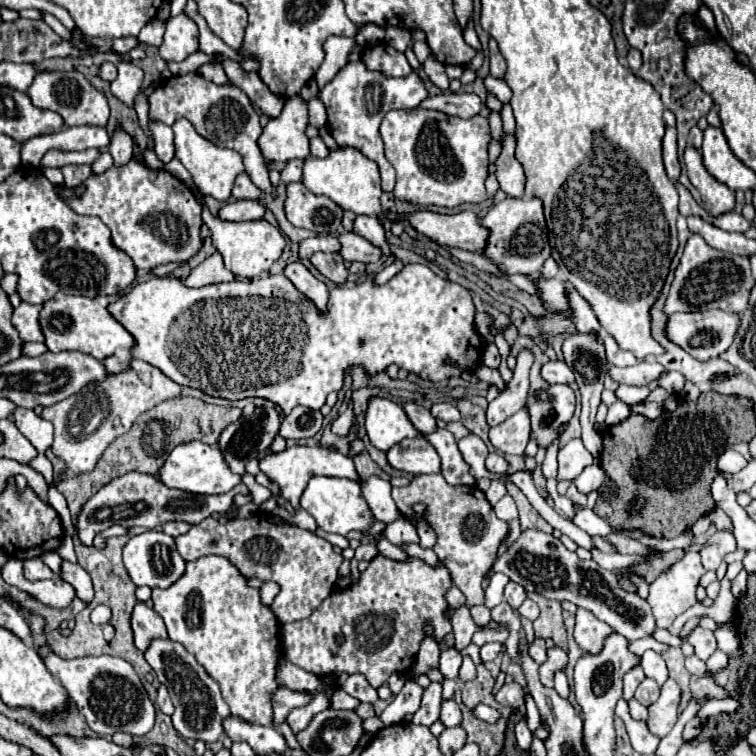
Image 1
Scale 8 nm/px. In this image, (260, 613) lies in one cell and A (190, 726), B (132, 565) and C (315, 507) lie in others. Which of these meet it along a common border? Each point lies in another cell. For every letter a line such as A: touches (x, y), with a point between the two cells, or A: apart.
A: touches (205, 671)
B: touches (173, 581)
C: apart

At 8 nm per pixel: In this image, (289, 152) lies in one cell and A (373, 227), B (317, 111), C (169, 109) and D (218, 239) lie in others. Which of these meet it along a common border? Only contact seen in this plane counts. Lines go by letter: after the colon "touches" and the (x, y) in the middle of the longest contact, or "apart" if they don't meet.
A: apart
B: touches (307, 113)
C: touches (259, 147)
D: apart

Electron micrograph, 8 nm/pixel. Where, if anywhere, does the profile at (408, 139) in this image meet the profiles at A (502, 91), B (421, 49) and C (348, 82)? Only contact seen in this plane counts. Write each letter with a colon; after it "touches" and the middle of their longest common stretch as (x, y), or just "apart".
A: apart
B: apart
C: touches (384, 144)

